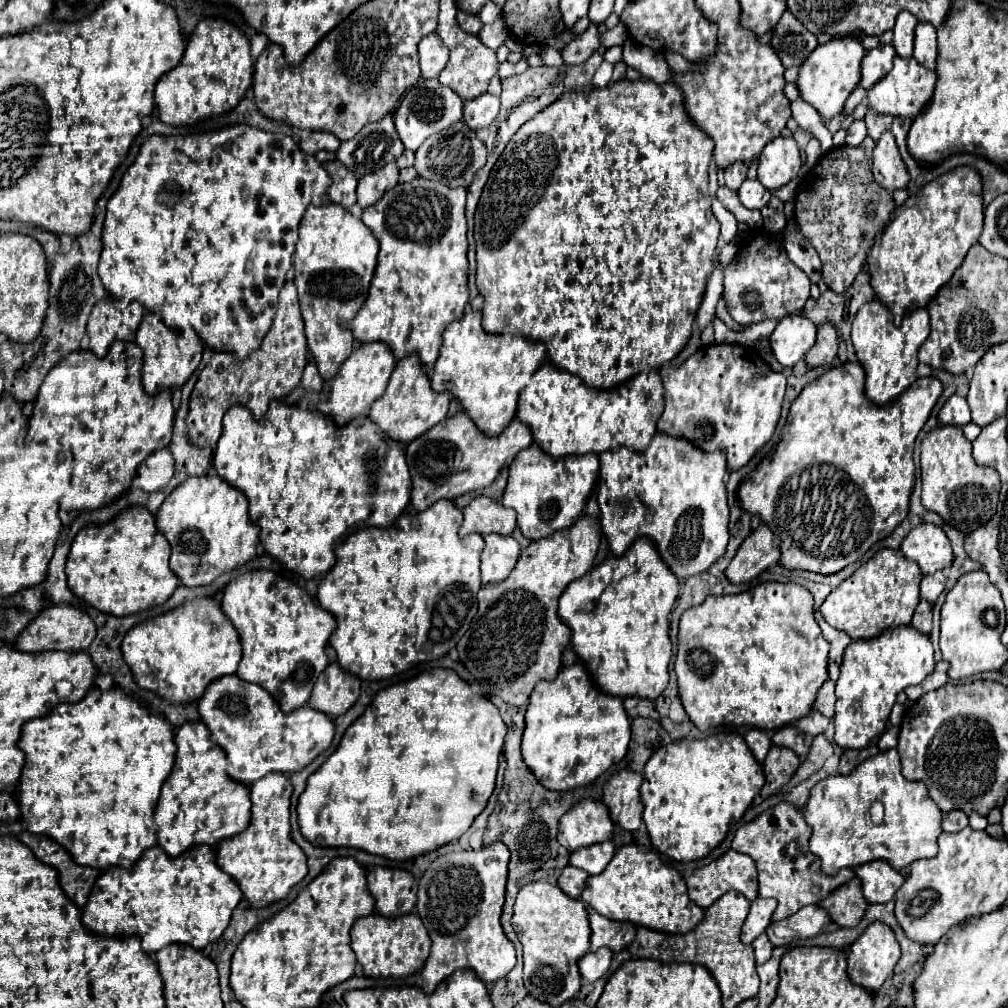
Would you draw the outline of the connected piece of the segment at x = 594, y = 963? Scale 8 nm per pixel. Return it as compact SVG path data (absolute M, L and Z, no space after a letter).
M599 948L597 952L589 952L579 960L579 972L587 982L599 980L611 964L611 950L609 948Z

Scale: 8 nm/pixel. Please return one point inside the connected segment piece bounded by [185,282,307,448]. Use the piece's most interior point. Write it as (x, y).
(270, 373)

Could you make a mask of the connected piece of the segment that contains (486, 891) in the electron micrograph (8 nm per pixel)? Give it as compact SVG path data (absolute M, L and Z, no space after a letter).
M501 842L481 850L459 850L439 856L419 880L417 914L421 916L433 946L423 968L425 994L431 994L455 970L467 968L485 984L495 984L515 966L515 946L505 936L499 916L505 900L509 850Z

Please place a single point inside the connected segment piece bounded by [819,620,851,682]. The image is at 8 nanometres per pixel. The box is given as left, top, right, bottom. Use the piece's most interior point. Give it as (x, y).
(838, 640)

